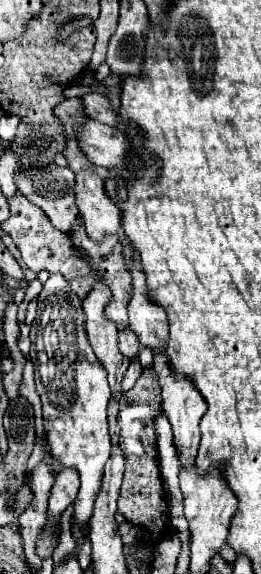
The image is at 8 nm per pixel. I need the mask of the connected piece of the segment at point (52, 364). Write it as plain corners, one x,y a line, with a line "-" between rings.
67,292
63,296
53,296
53,302
39,302
37,316
31,324
31,362
35,366
35,388
43,402
43,424
51,448
51,456
59,462
61,468
75,468
79,474
79,496
73,504
73,526
71,534
77,546
81,546
87,538
85,528
89,528
89,516
93,514
95,496
103,484
103,466
109,460
111,442
109,442
109,428
107,428
107,402
111,398
111,390
107,386
107,372
101,368
97,356
93,354
89,340
85,336
85,312
81,300

